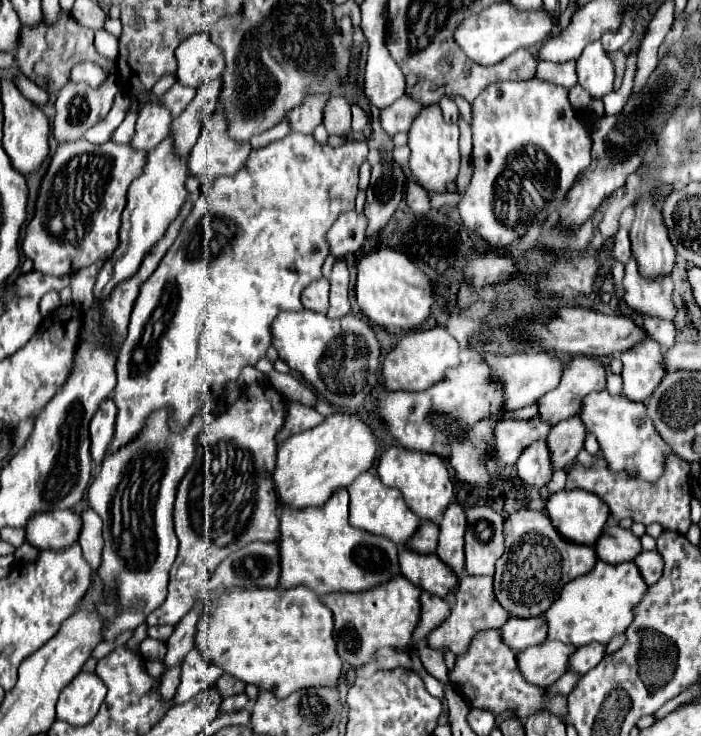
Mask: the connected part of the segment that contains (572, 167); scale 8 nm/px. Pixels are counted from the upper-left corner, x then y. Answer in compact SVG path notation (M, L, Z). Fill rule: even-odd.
M527 80L527 82L501 82L491 84L477 96L473 106L473 178L467 186L459 214L469 230L487 240L493 248L511 246L519 236L527 232L533 222L545 222L565 198L565 192L573 186L579 172L589 166L591 160L591 132L577 118L573 106L567 100L563 86Z

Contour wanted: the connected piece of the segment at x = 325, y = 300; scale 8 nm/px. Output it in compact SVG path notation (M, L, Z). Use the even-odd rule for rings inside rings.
M319 278L319 280L311 282L301 294L301 304L307 310L327 314L327 310L329 310L329 280Z

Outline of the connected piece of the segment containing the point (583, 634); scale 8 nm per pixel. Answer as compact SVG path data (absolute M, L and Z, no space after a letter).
M597 560L593 572L589 576L581 576L565 584L557 604L545 612L545 620L549 626L549 640L559 640L573 646L583 646L589 642L609 644L611 638L623 634L633 620L633 606L641 600L647 584L643 582L637 566L633 562L623 564L603 564Z

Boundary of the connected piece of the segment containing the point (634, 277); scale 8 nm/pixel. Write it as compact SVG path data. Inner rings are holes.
M631 258L629 264L625 264L623 288L625 288L625 302L631 310L673 322L673 316L677 314L677 308L673 304L673 282L669 276L647 280L641 278L637 272L637 264Z

